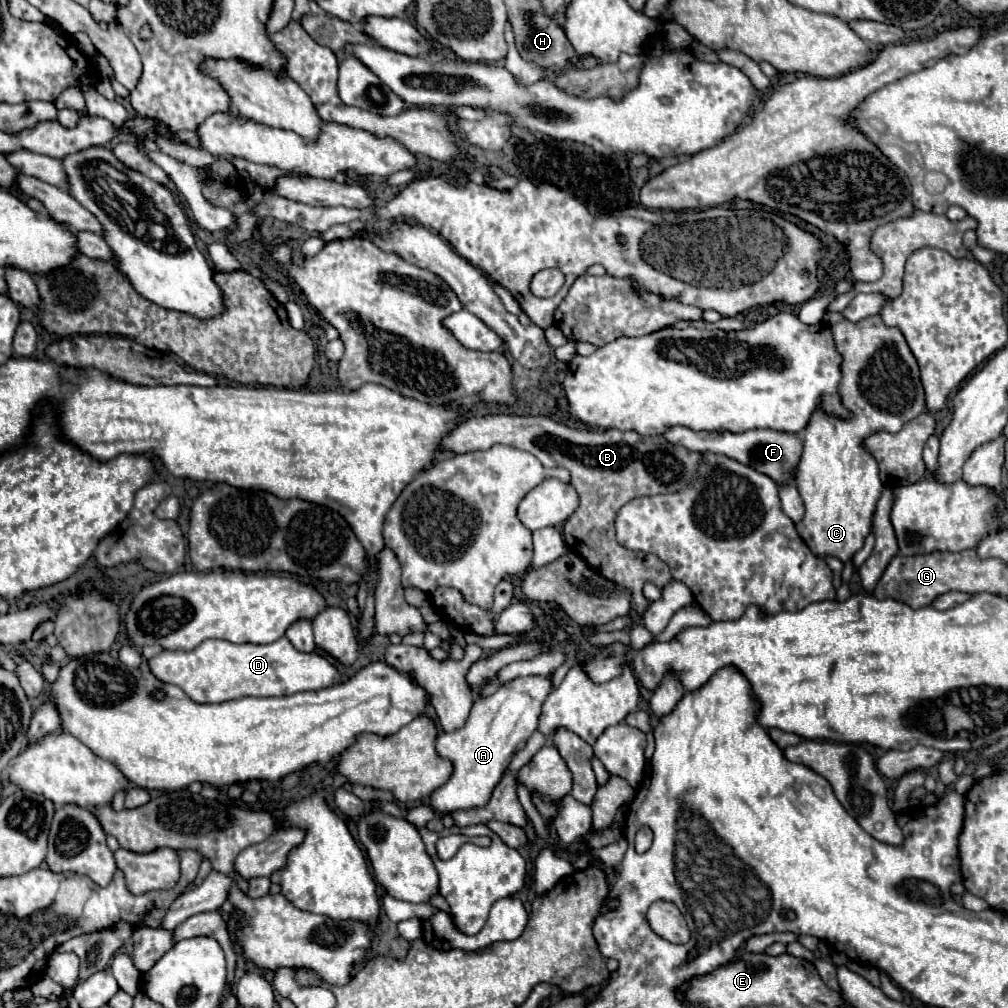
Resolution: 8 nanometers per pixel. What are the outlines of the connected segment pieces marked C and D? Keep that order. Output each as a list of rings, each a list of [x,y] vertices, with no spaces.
[[[868,316],[860,322],[842,320],[832,326],[836,348],[842,354],[842,380],[840,380],[840,400],[854,414],[850,420],[838,420],[824,412],[814,412],[804,430],[804,452],[796,472],[796,488],[804,502],[804,518],[796,524],[800,538],[806,546],[820,558],[834,556],[840,562],[852,560],[852,556],[862,548],[864,538],[870,534],[872,514],[876,502],[884,490],[876,460],[864,450],[862,440],[878,430],[898,432],[904,422],[916,418],[924,410],[924,388],[918,372],[914,354],[910,352],[902,332],[898,328],[888,328],[880,316]]]
[[[288,638],[270,644],[234,644],[228,640],[204,640],[192,652],[168,652],[148,660],[158,680],[180,686],[194,702],[228,702],[246,696],[288,696],[304,690],[322,690],[342,682],[336,664],[316,652],[300,652]]]

